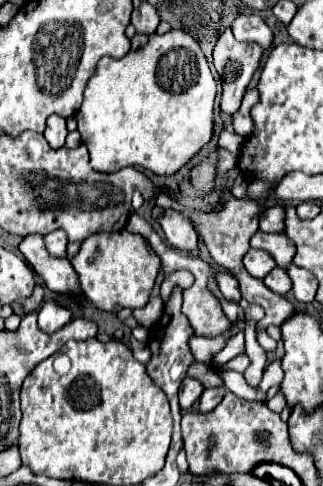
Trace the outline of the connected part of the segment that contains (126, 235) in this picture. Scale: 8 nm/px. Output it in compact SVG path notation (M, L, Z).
M117 231L117 233L95 233L89 235L79 253L73 257L73 267L79 275L79 285L83 295L103 311L119 313L121 309L137 309L143 307L151 295L155 285L155 277L159 273L157 253L149 247L149 243L135 233Z

